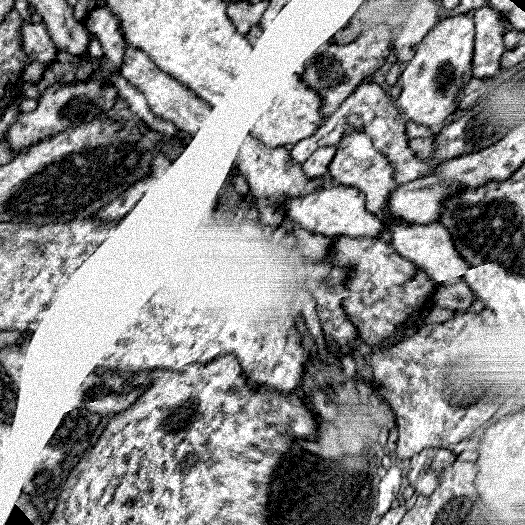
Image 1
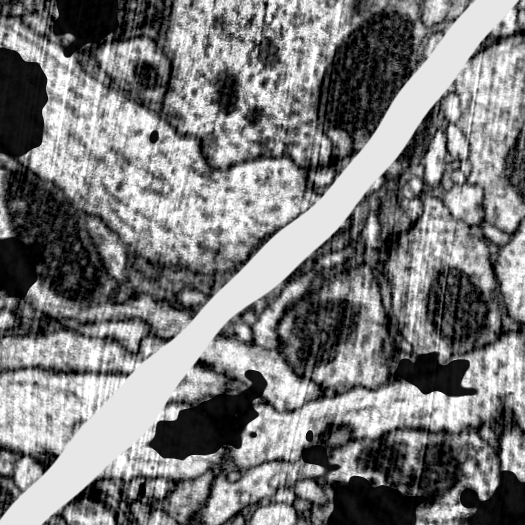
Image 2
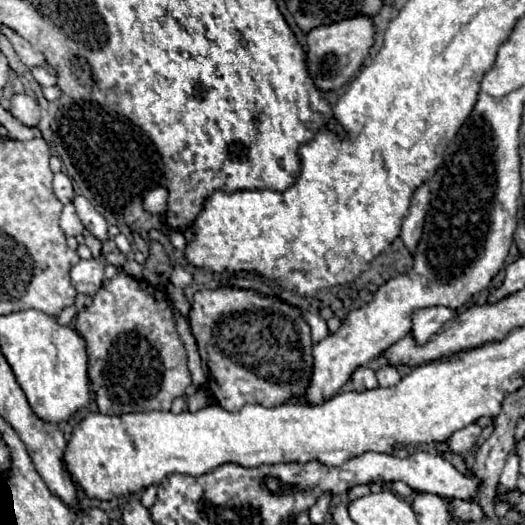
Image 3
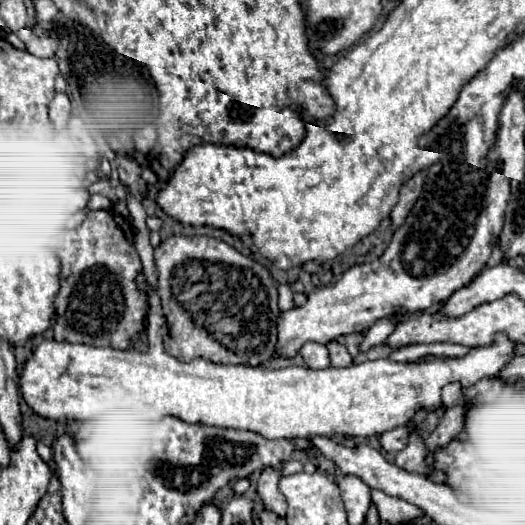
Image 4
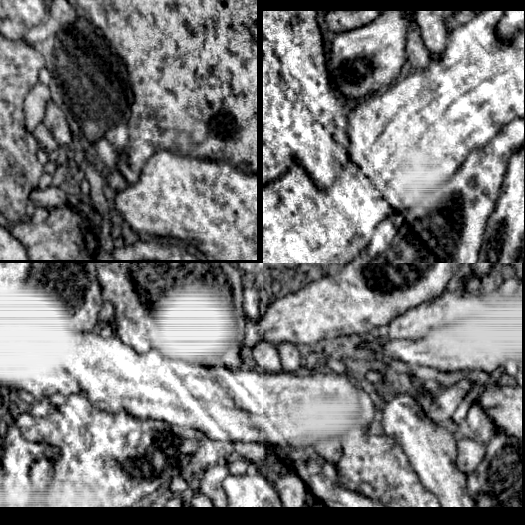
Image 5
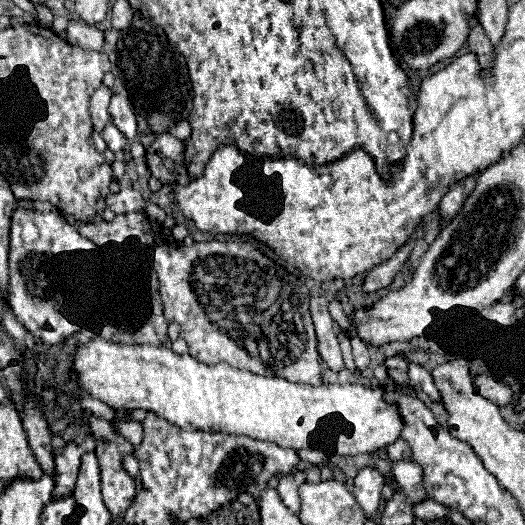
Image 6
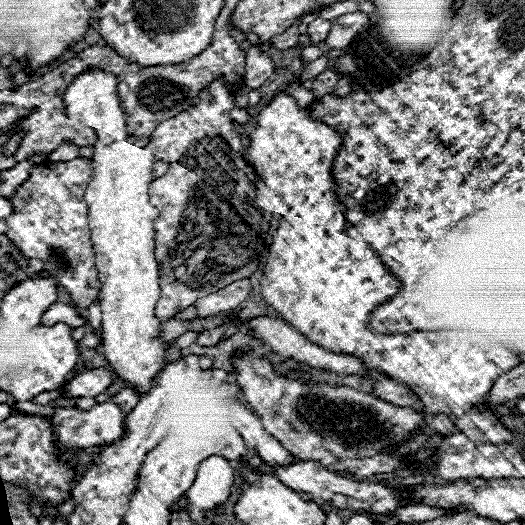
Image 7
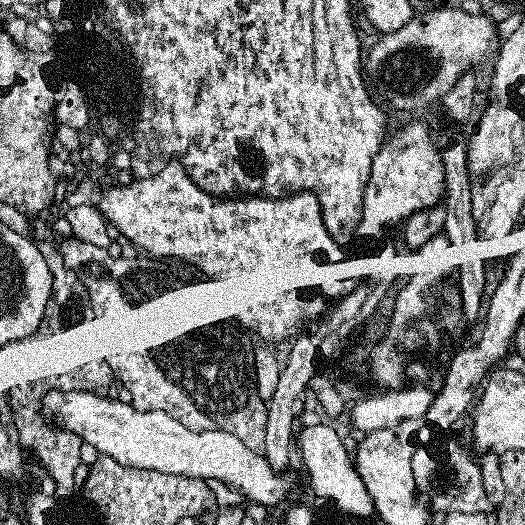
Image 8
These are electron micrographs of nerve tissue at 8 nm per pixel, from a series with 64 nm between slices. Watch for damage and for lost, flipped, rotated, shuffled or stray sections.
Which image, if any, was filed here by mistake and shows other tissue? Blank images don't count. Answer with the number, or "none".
none

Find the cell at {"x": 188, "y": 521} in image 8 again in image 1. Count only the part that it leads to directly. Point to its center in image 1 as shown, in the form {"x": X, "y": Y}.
{"x": 489, "y": 47}

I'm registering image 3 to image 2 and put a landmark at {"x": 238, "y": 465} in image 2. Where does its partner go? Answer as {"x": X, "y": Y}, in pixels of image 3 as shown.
{"x": 388, "y": 441}

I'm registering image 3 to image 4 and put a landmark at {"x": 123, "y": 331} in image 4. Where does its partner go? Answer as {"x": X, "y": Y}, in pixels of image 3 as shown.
{"x": 167, "y": 392}

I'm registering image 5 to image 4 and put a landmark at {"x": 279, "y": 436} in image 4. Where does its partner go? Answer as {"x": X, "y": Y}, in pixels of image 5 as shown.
{"x": 226, "y": 436}

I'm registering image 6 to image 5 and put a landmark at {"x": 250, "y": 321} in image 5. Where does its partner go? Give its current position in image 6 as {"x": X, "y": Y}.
{"x": 317, "y": 329}

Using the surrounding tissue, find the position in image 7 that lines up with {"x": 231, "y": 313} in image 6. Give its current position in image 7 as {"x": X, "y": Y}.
{"x": 209, "y": 205}

